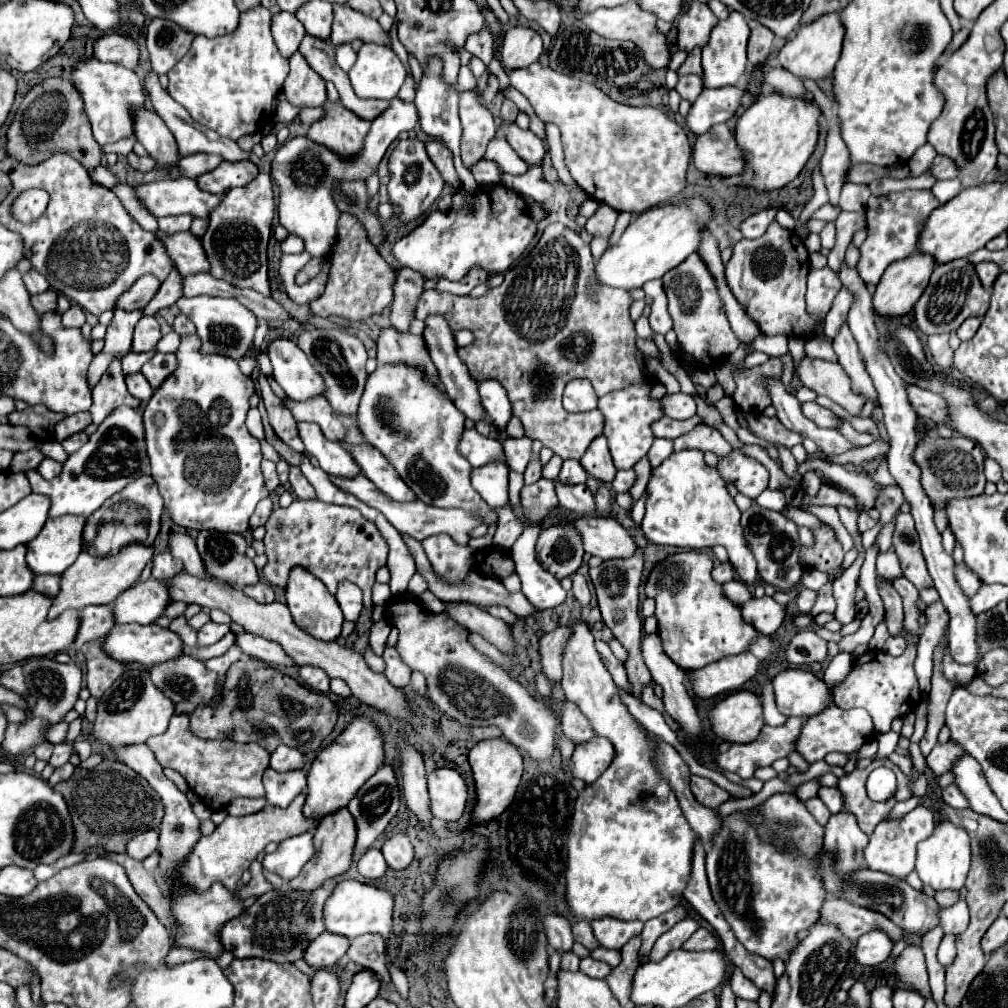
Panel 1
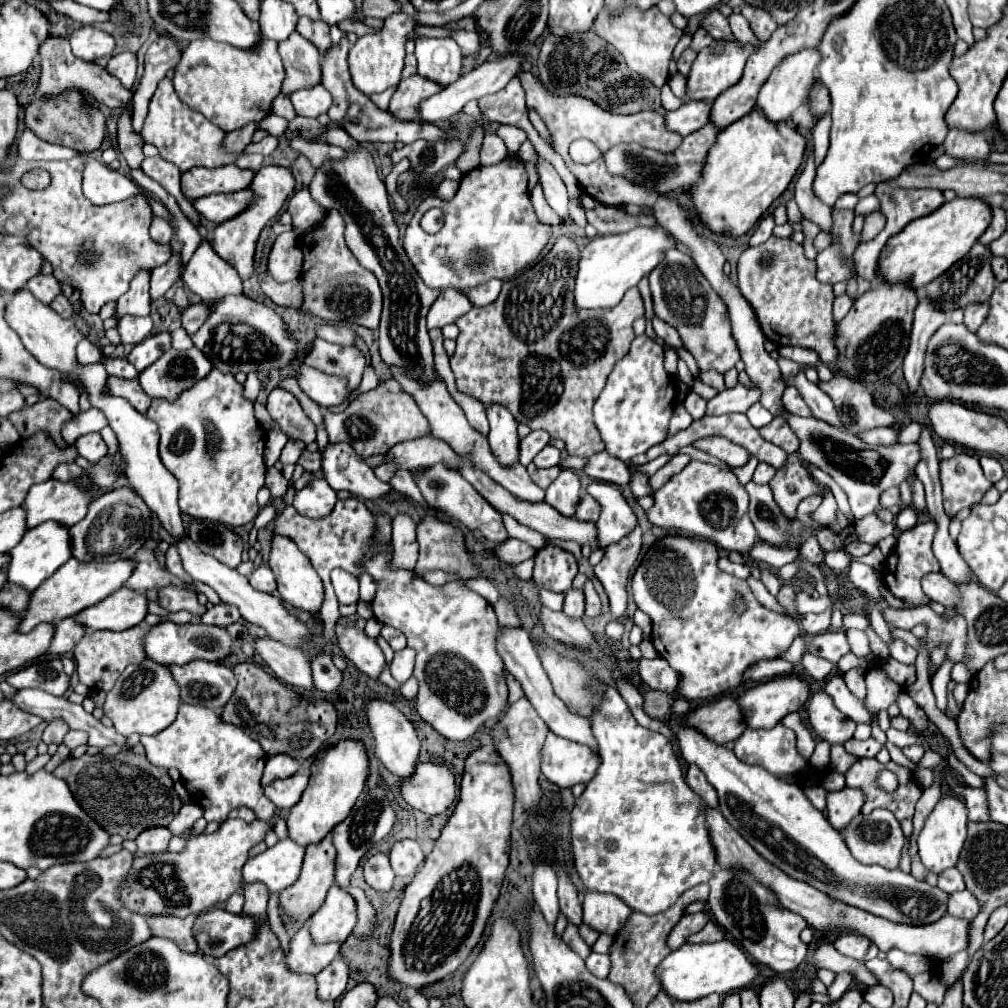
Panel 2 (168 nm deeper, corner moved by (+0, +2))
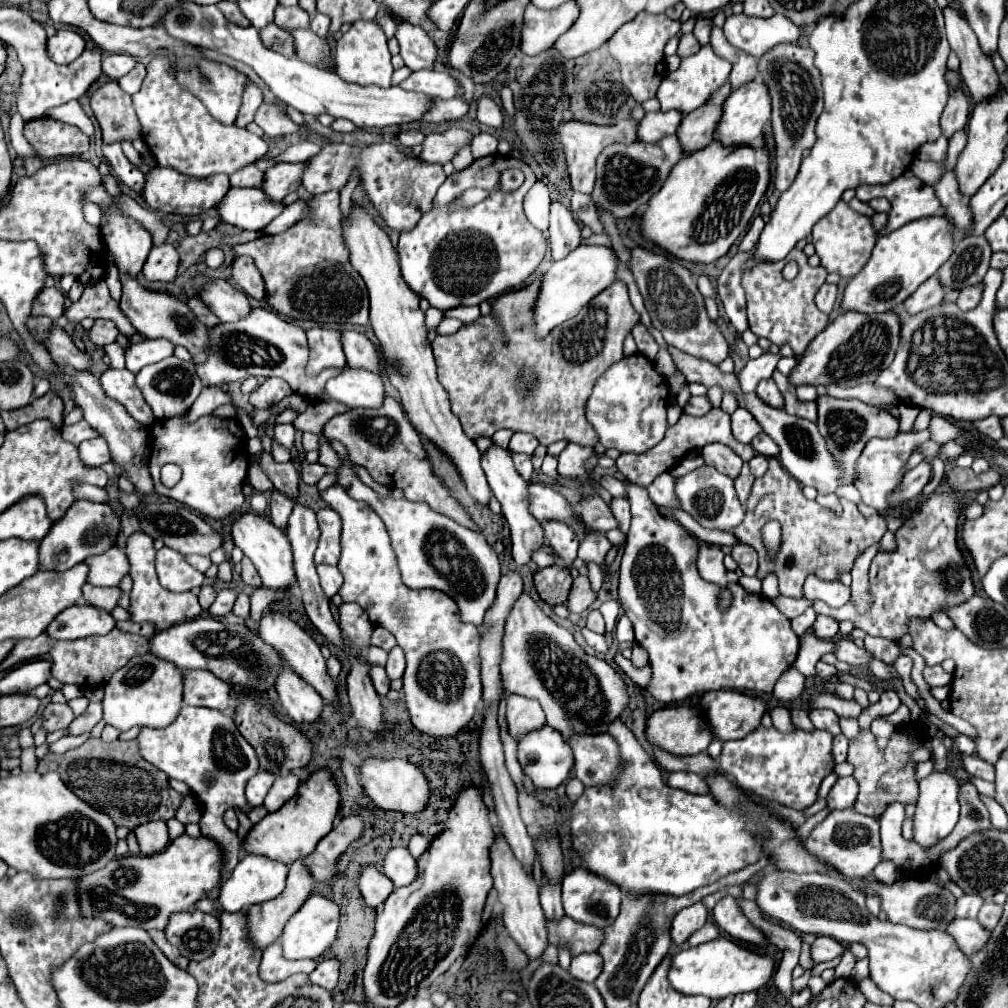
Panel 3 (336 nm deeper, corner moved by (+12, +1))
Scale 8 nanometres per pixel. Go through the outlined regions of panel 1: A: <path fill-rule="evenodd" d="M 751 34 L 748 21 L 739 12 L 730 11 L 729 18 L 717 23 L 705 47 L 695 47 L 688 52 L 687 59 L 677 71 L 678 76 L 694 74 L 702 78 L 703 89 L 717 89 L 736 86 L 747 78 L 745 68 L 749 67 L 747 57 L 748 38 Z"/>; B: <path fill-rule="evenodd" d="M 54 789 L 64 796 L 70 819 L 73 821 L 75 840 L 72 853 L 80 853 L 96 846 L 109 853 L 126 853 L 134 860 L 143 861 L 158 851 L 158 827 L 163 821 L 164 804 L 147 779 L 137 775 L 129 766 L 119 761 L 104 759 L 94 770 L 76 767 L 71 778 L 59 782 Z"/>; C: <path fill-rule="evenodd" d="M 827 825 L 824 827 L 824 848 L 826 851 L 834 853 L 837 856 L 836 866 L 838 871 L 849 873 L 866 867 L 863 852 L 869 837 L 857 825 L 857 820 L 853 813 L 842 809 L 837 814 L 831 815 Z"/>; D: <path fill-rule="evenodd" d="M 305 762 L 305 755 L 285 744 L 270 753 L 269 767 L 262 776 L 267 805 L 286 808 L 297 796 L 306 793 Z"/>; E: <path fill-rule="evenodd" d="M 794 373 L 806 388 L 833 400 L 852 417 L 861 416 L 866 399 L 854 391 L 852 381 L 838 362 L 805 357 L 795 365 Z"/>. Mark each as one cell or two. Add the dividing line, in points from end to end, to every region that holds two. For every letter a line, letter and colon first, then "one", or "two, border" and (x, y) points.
A: two, border (702, 47), (700, 59), (702, 77)
B: two, border (157, 829), (153, 828), (137, 833), (126, 844), (126, 852)
C: one
D: two, border (269, 767), (282, 772), (302, 769)
E: one

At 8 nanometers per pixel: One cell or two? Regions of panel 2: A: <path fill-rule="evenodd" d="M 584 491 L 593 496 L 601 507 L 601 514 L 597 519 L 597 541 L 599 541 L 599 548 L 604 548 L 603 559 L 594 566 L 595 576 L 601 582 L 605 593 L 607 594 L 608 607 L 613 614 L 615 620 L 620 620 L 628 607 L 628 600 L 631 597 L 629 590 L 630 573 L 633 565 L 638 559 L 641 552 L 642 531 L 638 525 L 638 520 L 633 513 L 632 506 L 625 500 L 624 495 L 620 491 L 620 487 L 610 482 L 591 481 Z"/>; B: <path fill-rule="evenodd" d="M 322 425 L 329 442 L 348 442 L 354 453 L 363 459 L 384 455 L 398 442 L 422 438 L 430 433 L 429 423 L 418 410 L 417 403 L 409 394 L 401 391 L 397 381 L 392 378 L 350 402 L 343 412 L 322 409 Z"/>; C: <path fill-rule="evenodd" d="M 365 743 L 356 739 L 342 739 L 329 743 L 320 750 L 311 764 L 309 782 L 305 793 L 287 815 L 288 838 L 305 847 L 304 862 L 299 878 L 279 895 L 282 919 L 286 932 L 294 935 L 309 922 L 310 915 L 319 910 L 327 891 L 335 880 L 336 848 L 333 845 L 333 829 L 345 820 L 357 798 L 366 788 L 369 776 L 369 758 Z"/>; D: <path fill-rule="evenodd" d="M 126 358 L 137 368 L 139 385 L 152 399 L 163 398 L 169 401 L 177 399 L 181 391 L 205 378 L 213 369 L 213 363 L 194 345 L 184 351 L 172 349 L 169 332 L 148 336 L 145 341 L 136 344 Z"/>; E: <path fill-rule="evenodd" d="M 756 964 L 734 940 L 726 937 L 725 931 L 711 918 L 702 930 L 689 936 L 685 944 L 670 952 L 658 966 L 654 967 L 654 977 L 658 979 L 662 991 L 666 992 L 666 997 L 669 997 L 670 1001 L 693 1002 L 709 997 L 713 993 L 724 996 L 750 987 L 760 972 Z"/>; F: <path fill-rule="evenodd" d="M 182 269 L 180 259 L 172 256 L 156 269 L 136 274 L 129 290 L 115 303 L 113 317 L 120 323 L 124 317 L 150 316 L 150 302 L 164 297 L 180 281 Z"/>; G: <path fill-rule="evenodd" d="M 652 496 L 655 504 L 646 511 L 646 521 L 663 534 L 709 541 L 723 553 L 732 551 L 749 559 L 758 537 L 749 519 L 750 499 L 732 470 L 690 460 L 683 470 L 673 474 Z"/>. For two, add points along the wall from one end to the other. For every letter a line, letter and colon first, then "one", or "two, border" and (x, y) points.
A: two, border (637, 524), (626, 536), (604, 548)
B: one
C: two, border (332, 831), (329, 831), (319, 841), (309, 843), (306, 847)
D: two, border (171, 349), (167, 349), (139, 373)
E: two, border (726, 938), (711, 942), (690, 943), (687, 941)
F: two, border (150, 271), (149, 296), (152, 300)
G: one

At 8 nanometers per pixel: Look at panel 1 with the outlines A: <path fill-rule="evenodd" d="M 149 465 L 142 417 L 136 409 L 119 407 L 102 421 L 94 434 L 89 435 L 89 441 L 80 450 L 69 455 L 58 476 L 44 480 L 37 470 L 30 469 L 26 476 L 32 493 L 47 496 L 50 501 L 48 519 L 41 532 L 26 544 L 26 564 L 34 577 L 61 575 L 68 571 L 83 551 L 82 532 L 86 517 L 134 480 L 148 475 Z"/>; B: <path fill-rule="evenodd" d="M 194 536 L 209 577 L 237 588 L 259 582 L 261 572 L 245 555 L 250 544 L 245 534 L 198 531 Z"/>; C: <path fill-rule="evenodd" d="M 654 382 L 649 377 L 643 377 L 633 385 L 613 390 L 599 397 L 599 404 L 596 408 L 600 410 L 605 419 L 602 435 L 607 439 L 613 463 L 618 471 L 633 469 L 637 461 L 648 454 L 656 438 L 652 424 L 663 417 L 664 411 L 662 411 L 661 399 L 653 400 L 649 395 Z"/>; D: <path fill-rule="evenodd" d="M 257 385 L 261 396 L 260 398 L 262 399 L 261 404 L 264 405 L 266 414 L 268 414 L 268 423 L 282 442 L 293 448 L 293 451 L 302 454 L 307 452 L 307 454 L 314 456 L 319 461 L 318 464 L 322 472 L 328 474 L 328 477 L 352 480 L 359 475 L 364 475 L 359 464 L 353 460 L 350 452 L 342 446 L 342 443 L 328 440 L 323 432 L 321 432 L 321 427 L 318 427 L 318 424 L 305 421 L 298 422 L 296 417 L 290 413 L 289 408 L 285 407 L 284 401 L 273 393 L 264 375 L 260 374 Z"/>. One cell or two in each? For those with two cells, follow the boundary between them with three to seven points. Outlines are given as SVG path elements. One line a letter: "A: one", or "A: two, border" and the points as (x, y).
A: two, border (85, 517), (83, 515), (66, 513), (48, 519)
B: one
C: one
D: two, border (298, 422), (298, 436), (306, 451)

